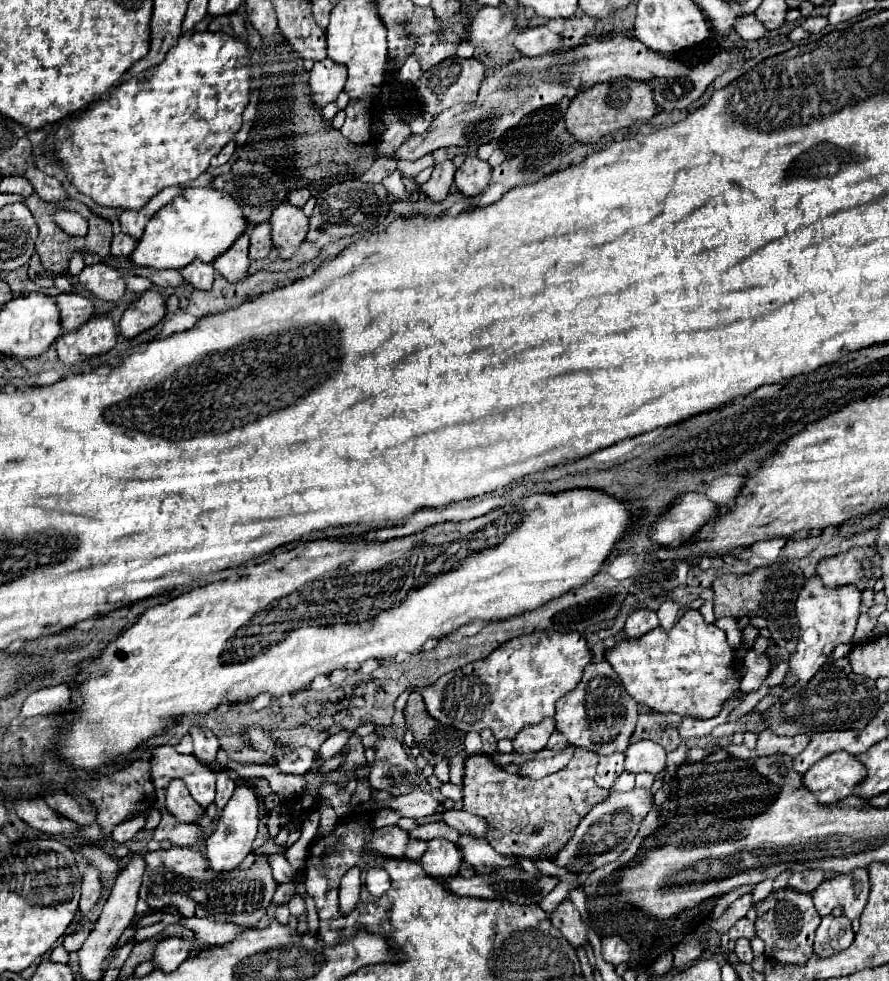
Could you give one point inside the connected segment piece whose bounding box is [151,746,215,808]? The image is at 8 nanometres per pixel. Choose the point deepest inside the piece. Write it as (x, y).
(167, 764)

